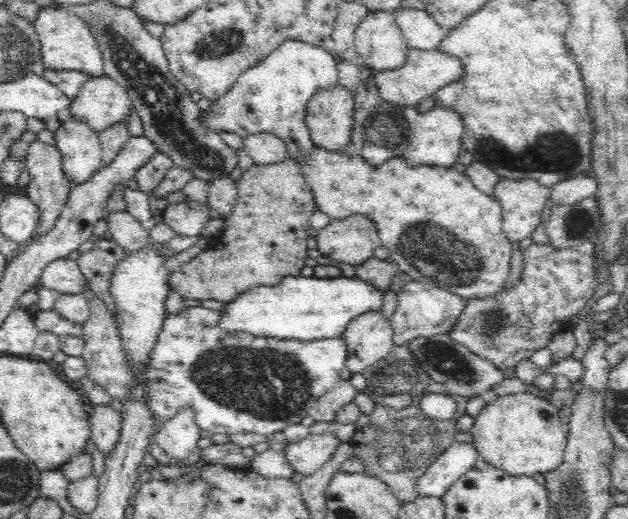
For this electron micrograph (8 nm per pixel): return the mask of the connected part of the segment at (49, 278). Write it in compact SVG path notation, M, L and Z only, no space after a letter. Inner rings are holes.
M74 255L49 263L43 269L39 287L57 291L61 295L83 295L88 283Z

